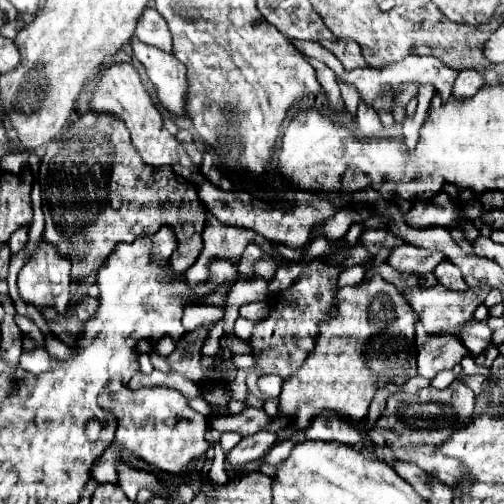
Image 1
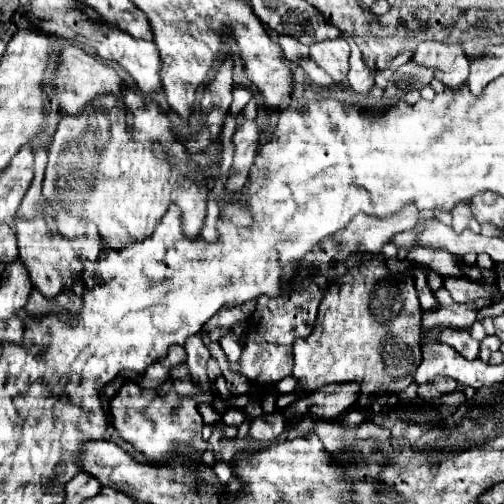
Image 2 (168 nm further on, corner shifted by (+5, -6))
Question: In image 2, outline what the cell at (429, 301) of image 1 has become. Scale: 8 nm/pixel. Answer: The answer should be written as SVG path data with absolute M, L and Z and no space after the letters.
M440 288L434 292L434 298L438 302L436 308L422 312L422 328L470 328L476 322L476 312L482 306L488 306L490 300L480 298L470 304L458 304L450 298L446 288Z

